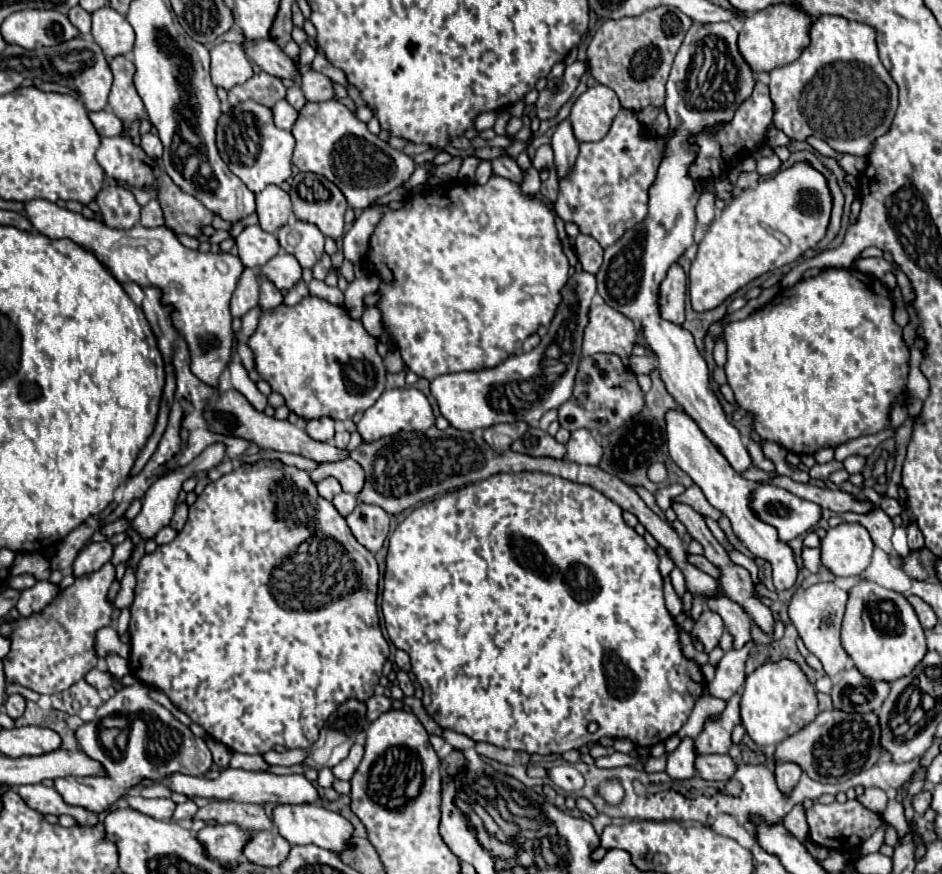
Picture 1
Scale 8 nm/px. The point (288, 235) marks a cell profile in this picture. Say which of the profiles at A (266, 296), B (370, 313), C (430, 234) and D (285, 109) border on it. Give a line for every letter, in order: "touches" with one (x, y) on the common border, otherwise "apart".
A: apart
B: apart
C: apart
D: apart

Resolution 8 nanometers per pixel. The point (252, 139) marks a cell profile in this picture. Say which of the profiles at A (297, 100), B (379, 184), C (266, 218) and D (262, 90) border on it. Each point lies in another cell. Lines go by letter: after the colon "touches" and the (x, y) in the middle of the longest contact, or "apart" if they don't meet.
A: apart
B: touches (294, 147)
C: touches (266, 185)
D: touches (252, 100)

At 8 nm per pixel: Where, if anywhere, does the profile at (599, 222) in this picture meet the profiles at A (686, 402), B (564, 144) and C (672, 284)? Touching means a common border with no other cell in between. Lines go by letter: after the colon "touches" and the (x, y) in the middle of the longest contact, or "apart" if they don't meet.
A: touches (647, 198)
B: touches (573, 162)
C: apart

